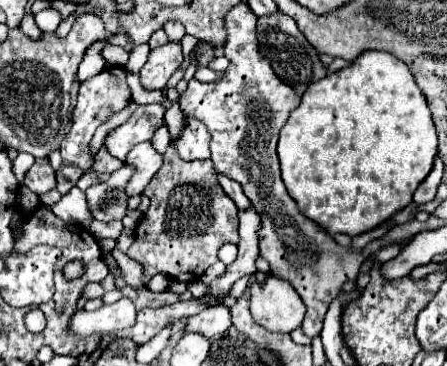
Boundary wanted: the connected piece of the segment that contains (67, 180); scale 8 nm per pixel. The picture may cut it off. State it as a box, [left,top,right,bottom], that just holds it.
[57,166,83,196]

